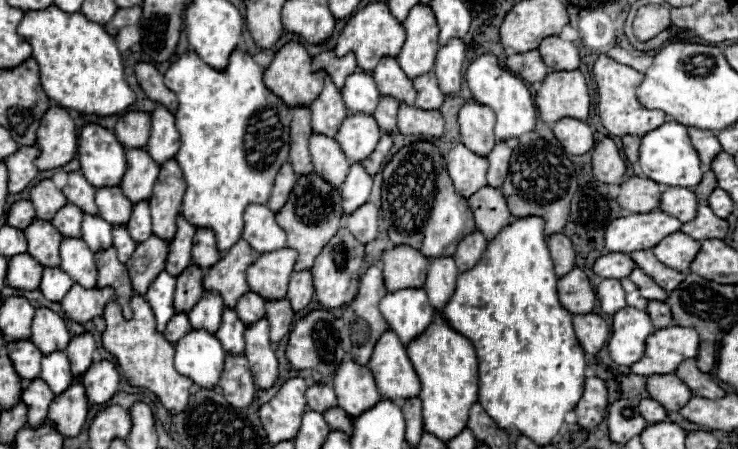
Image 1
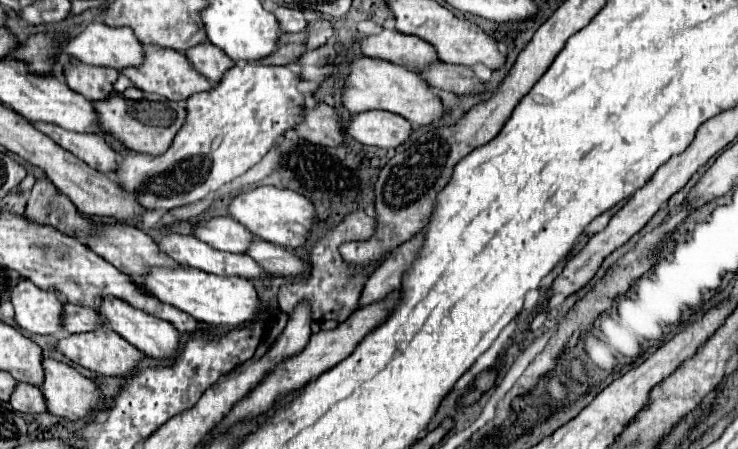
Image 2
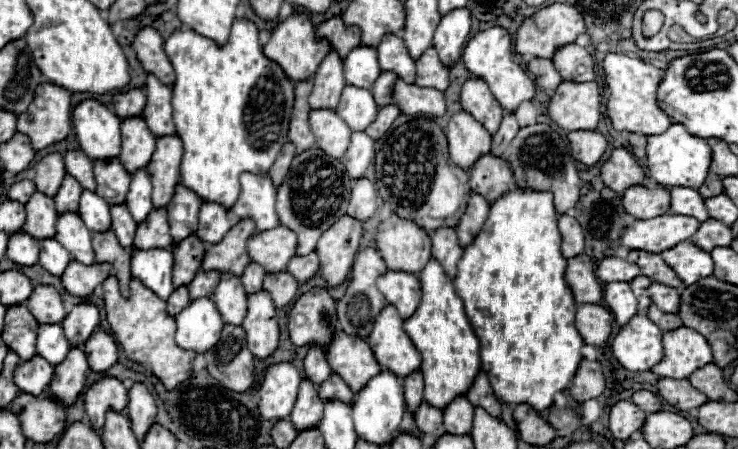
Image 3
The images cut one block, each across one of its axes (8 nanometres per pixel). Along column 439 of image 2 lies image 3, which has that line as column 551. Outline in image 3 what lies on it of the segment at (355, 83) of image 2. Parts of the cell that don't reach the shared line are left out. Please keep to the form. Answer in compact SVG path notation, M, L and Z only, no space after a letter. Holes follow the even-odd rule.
M564 80L548 102L548 116L562 130L596 130L600 120L598 84Z

